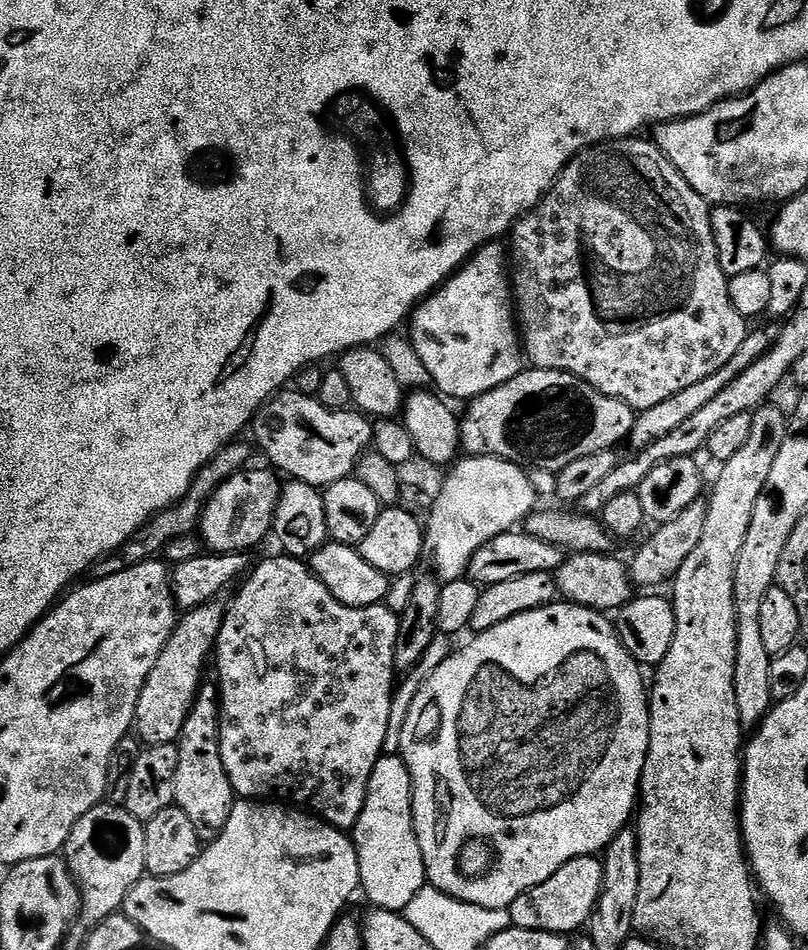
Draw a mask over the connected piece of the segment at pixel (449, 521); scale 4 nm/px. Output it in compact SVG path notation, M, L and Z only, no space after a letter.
M468 456L457 459L450 471L440 493L435 493L432 511L426 516L426 548L429 553L436 552L435 575L444 576L440 578L445 581L461 579L468 571L470 558L482 550L490 538L498 538L498 534L523 525L538 503L528 472L509 460Z

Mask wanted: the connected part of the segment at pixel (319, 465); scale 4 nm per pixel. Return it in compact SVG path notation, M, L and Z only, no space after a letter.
M281 390L256 414L255 443L277 473L301 480L321 490L334 482L349 479L356 463L369 451L373 421L359 410L331 412L315 396L295 390Z

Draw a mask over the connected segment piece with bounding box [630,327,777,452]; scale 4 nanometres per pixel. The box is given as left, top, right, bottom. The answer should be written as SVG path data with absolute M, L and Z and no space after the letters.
M753 327L748 333L746 342L742 342L742 346L738 346L734 358L730 358L730 362L726 362L726 366L722 366L722 370L714 370L714 374L710 374L710 378L702 378L702 382L694 382L694 386L686 386L686 390L678 390L678 394L666 398L666 402L658 402L658 406L650 406L650 410L639 413L630 437L631 451L641 452L646 446L654 446L654 442L658 442L658 438L666 438L666 434L672 433L675 427L682 426L682 422L686 422L702 406L707 406L719 391L730 386L730 382L734 382L734 378L738 378L738 374L742 374L742 370L754 366L754 362L758 362L758 358L762 358L762 354L766 354L772 349L772 343L776 341L776 334L775 327Z

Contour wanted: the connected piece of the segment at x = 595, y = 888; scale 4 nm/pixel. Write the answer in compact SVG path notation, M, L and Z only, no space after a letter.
M583 856L566 862L546 882L526 890L510 909L513 925L522 930L542 930L561 934L576 934L589 923L592 911L602 891L603 863L596 856Z

